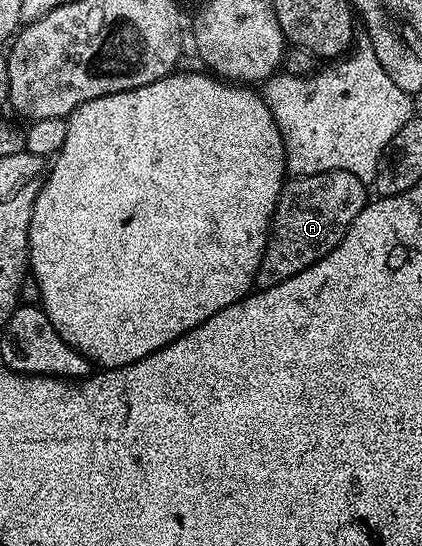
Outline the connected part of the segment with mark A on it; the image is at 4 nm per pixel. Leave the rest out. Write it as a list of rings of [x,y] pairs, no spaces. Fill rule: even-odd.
[[[325,171],[321,175],[291,177],[284,184],[275,204],[275,213],[271,216],[271,228],[267,234],[267,250],[264,251],[259,264],[255,285],[259,289],[268,289],[277,283],[285,283],[285,279],[305,271],[325,257],[329,251],[333,251],[333,247],[337,247],[337,243],[353,223],[353,219],[357,219],[363,206],[368,204],[369,196],[367,197],[363,189],[366,189],[365,183],[349,171]]]

